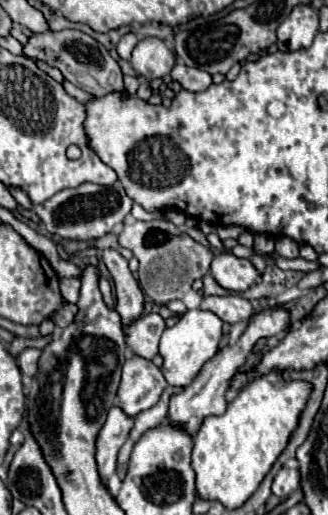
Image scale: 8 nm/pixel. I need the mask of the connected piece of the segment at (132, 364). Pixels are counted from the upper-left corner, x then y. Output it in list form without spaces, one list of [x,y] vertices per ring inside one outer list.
[[[131,356],[123,366],[117,406],[123,408],[129,416],[137,416],[145,408],[155,406],[167,386],[169,384],[165,382],[165,376],[151,360]]]

